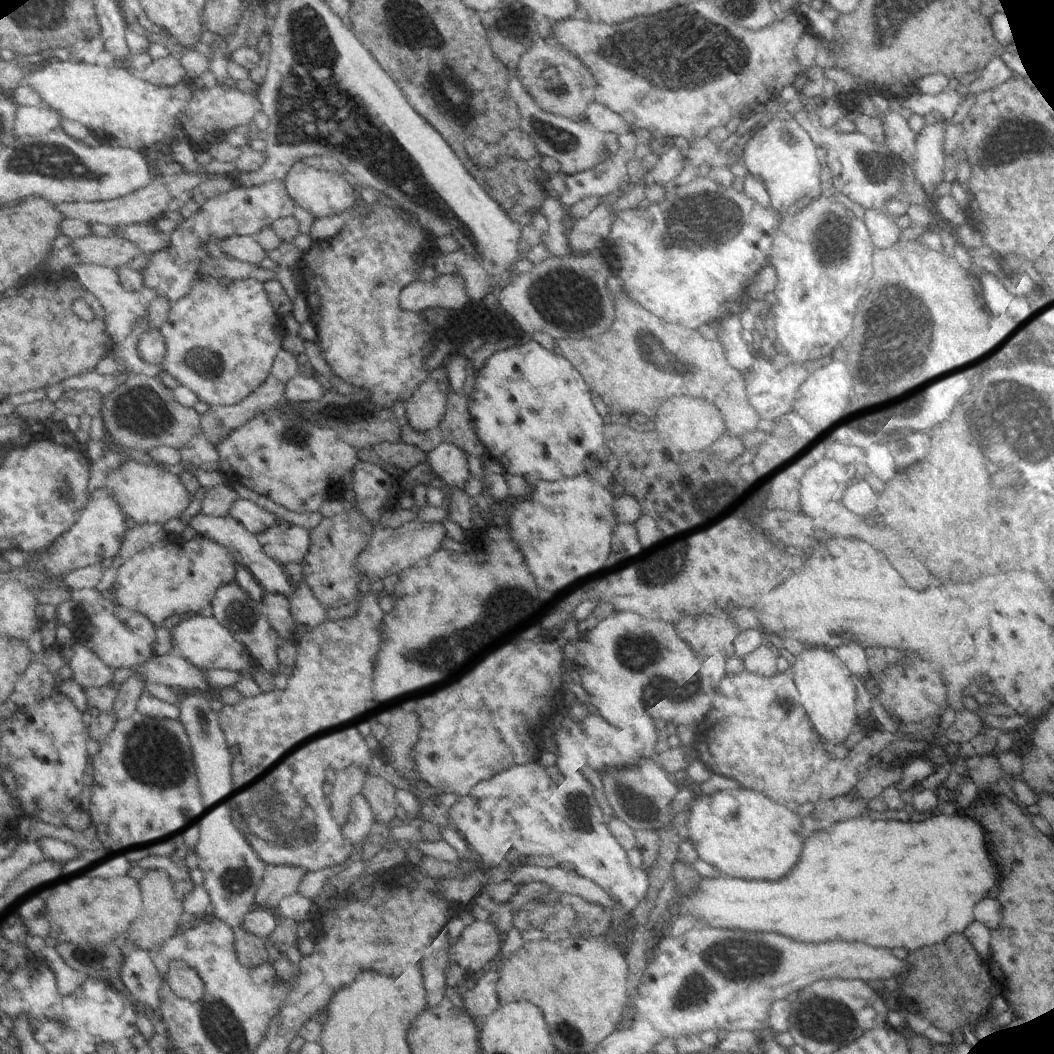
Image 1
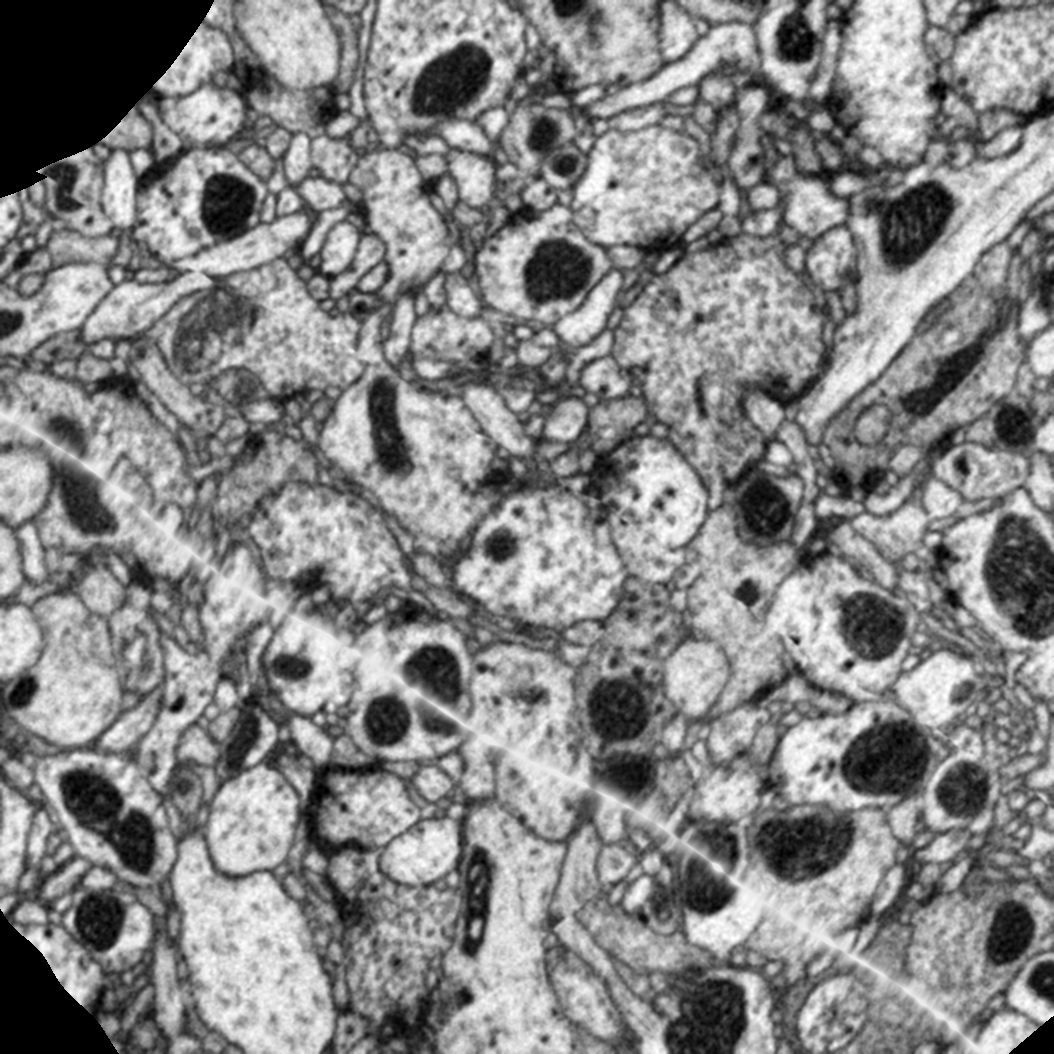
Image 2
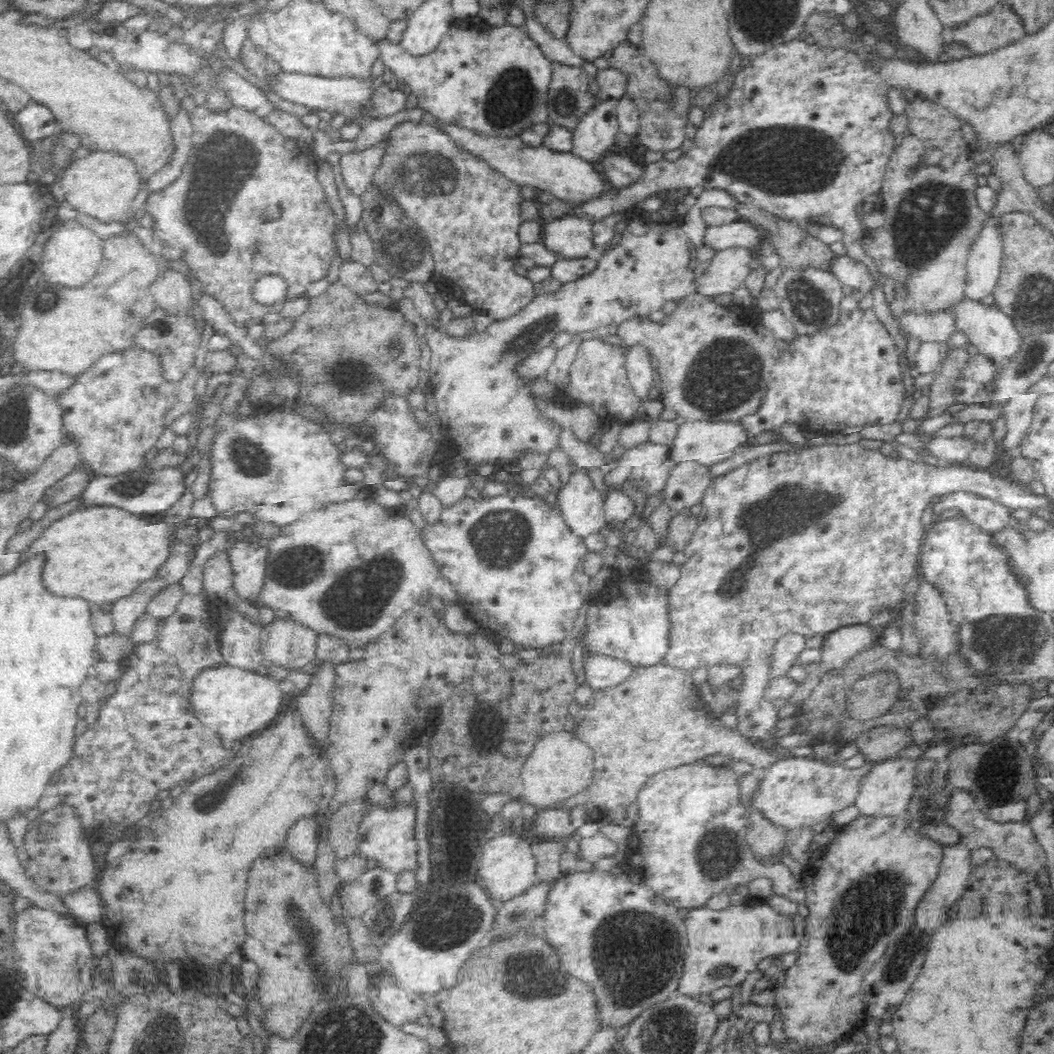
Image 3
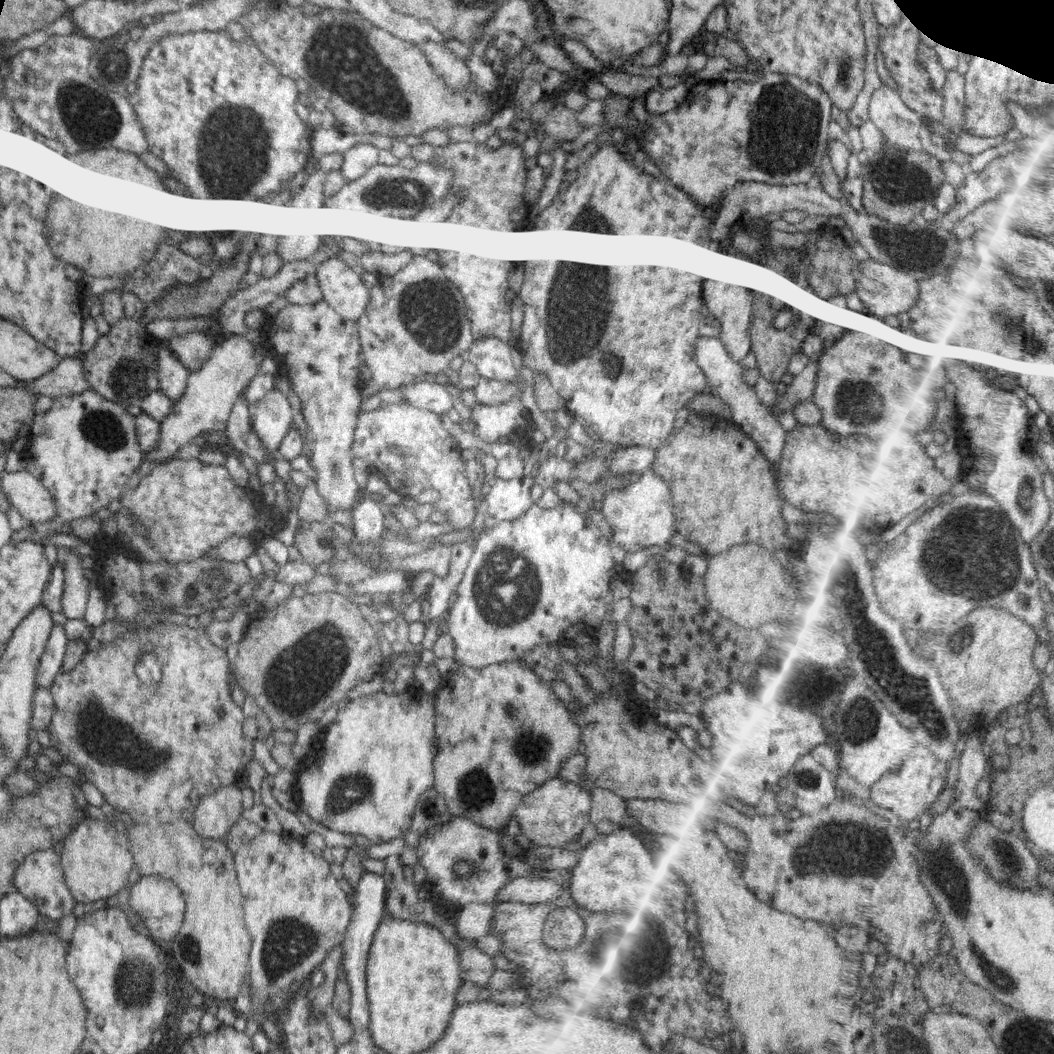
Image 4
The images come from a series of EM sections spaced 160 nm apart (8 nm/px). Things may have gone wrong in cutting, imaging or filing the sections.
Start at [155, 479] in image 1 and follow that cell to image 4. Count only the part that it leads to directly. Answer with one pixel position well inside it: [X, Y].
[344, 290]

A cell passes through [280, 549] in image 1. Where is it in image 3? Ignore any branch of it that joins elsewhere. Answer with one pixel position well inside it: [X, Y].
[639, 366]

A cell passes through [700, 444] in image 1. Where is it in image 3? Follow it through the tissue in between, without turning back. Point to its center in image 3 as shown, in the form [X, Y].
[561, 764]

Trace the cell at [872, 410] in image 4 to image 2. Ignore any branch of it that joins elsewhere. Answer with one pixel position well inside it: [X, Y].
[894, 536]

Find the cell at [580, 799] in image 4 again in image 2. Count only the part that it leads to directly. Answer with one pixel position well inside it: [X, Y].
[431, 783]

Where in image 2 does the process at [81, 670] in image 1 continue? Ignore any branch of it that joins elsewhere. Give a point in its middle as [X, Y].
[298, 167]

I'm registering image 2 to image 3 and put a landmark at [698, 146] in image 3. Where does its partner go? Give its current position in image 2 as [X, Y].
[381, 126]

